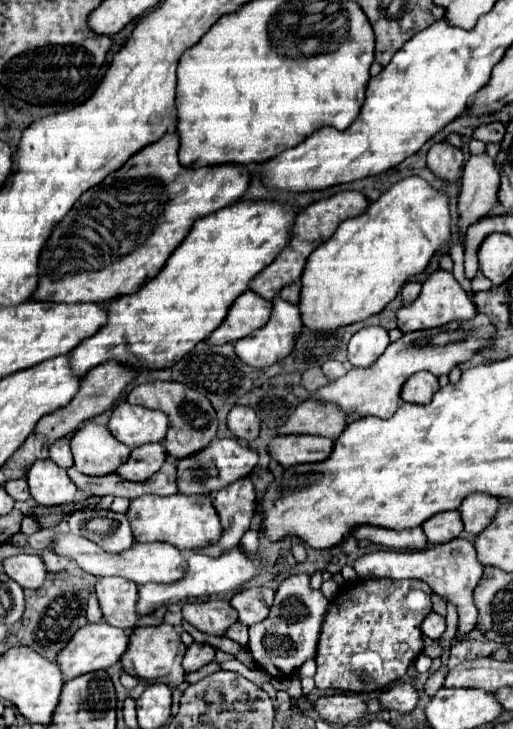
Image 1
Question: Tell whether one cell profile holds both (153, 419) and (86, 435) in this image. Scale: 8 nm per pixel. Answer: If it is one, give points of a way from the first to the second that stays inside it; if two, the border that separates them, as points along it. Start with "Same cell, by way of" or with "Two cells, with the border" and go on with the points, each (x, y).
Two cells, with the border (108, 426), (111, 434), (119, 442), (126, 444), (132, 449)

